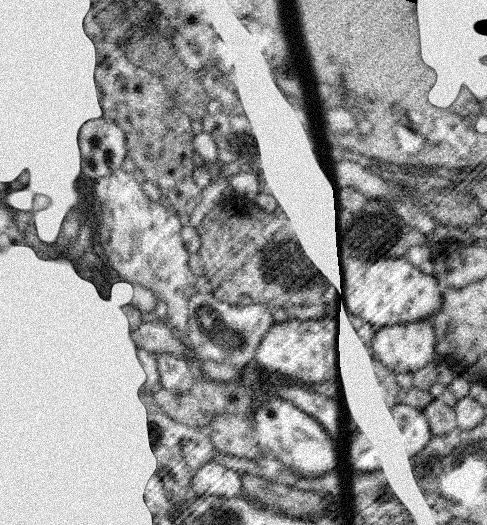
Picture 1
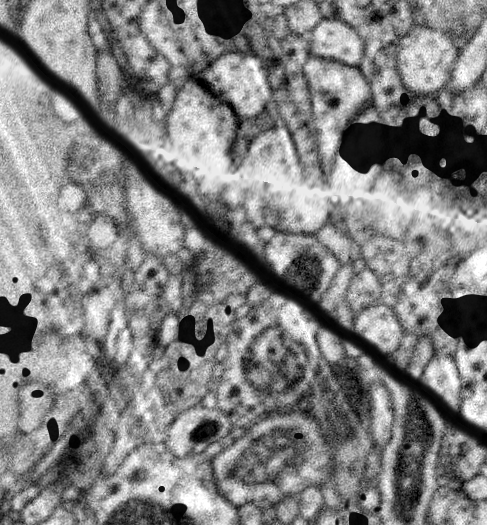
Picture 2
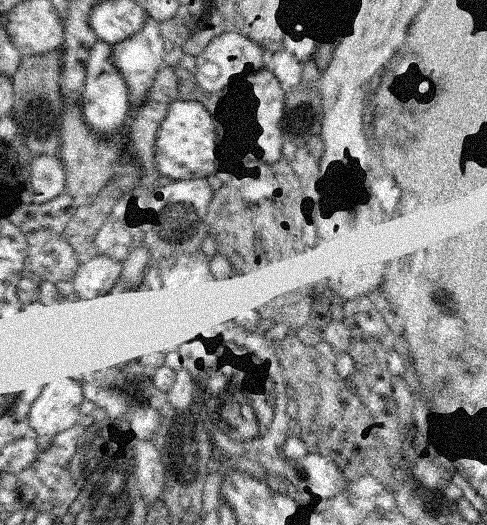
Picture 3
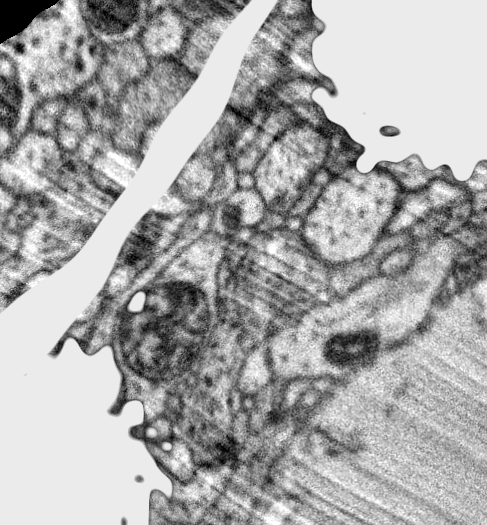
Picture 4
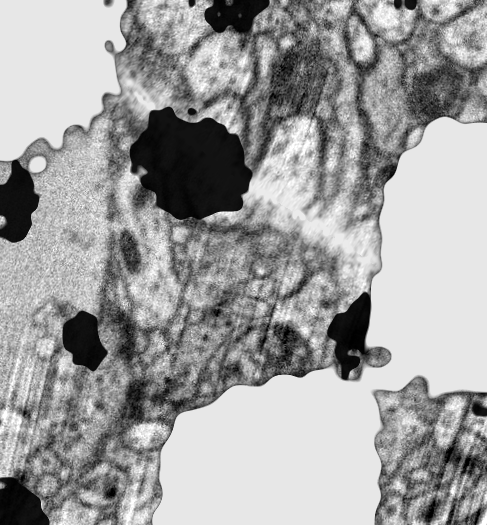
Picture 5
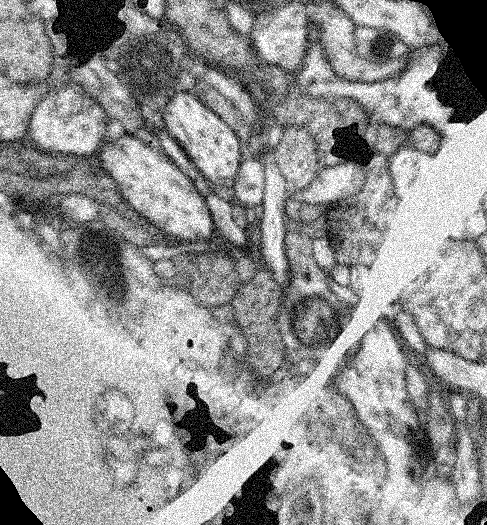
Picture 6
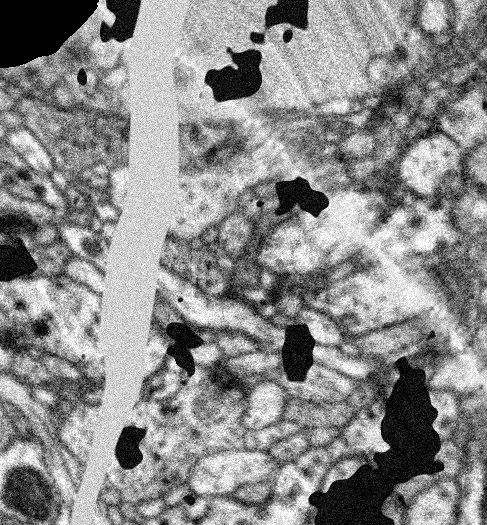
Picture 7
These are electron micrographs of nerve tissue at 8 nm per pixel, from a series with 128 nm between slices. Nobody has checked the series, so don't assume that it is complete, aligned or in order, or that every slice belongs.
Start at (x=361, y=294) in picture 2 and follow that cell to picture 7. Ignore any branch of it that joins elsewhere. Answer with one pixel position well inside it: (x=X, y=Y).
(x=310, y=383)

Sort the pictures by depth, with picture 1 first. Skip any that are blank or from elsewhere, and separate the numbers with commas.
1, 2, 3, 4, 5, 6, 7

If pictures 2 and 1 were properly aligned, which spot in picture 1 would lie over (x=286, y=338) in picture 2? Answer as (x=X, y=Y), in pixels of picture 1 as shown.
(x=148, y=257)

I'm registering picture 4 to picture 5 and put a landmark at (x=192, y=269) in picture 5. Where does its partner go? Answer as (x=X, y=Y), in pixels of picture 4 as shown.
(x=286, y=304)

